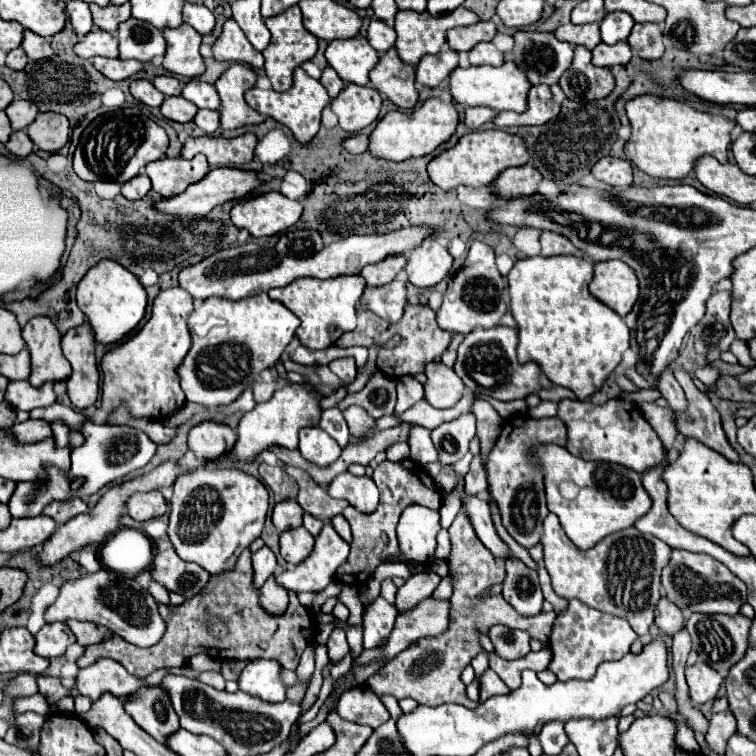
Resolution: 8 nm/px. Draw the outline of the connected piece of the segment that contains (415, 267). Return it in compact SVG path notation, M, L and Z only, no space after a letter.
M427 239L419 249L415 249L405 265L409 283L415 287L437 285L451 269L453 257L435 239Z

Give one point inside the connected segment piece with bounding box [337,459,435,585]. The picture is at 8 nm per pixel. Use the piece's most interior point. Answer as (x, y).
(368, 550)

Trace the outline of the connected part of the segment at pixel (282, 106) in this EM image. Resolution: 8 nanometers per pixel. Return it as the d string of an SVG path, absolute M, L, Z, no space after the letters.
M301 67L295 71L295 83L289 91L285 93L277 93L273 89L269 91L263 91L263 89L249 89L245 93L245 101L249 107L253 107L255 111L259 111L261 115L267 115L267 117L273 117L277 123L285 125L287 129L291 129L293 137L301 143L301 145L307 145L313 141L313 137L317 135L319 131L319 121L321 121L321 111L323 107L327 107L331 103L331 97L327 95L325 87L309 77Z

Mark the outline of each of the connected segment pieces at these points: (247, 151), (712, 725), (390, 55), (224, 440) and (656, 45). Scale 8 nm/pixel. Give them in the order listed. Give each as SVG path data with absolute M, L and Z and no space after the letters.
M245 133L235 139L223 137L189 137L183 145L181 155L193 159L197 153L203 153L211 167L229 167L229 165L243 165L249 163L255 155L257 137L253 133Z
M723 711L723 713L713 713L709 719L709 729L705 733L705 745L709 751L723 755L725 753L725 745L727 739L737 731L735 729L737 721L733 717L731 711Z
M395 49L383 53L379 63L373 67L369 75L373 87L381 93L381 97L389 99L399 109L413 109L417 103L415 91L415 69L403 63Z
M203 421L189 433L189 451L201 461L215 461L233 449L235 439L237 433L229 425Z
M635 23L627 43L631 45L633 53L643 59L659 59L665 51L661 25L655 23Z

